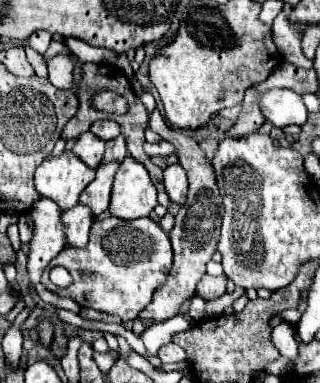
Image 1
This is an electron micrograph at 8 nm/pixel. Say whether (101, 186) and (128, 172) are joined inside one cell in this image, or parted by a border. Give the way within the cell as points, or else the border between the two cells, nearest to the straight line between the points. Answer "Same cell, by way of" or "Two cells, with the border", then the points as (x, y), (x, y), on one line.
Two cells, with the border (108, 210), (110, 206), (110, 195), (112, 192), (114, 175), (117, 173), (118, 167), (121, 165), (121, 161)

